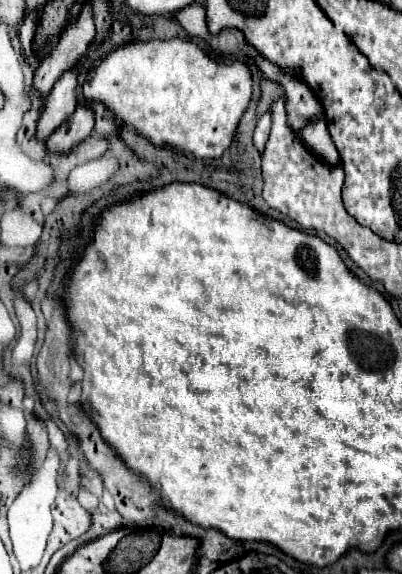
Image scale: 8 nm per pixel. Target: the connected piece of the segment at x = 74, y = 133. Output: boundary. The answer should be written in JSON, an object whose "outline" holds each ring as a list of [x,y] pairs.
{"outline":[[[78,106],[72,120],[64,122],[62,128],[58,128],[46,142],[48,152],[56,154],[68,154],[72,152],[80,142],[84,142],[94,128],[94,114],[92,110]]]}

